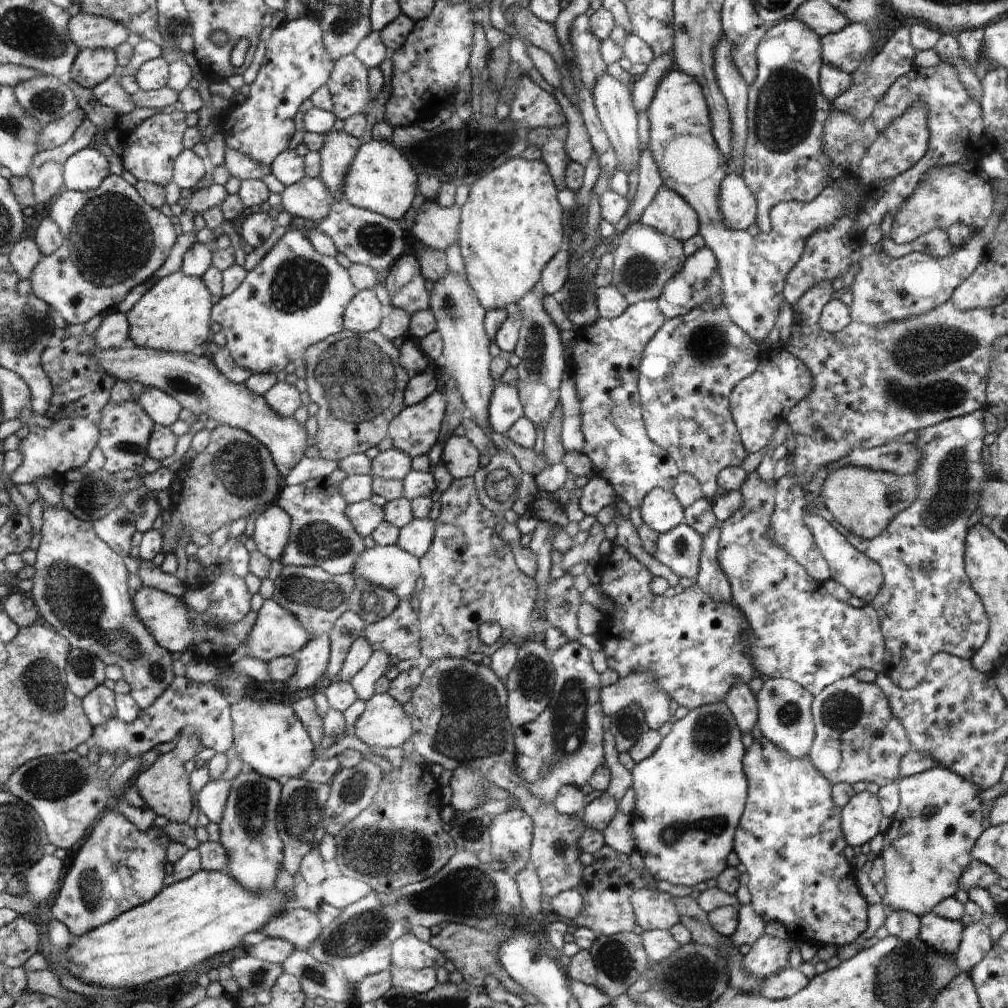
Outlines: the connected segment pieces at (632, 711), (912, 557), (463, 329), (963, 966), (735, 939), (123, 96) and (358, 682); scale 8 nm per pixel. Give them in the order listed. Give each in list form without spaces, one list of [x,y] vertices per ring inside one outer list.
[[[628,705],[611,716],[609,729],[614,735],[616,748],[619,752],[629,750],[648,732],[644,711],[638,705]]]
[[[982,410],[972,412],[972,414],[964,417],[954,417],[946,419],[942,423],[932,425],[931,427],[923,428],[918,438],[913,441],[913,445],[916,447],[918,454],[920,455],[919,463],[916,463],[913,475],[918,481],[918,495],[916,495],[915,502],[902,511],[899,515],[896,515],[891,520],[889,526],[882,532],[882,534],[875,536],[874,539],[865,539],[855,534],[848,536],[849,543],[854,545],[860,552],[863,552],[876,561],[884,571],[884,584],[882,590],[879,592],[876,599],[870,603],[876,610],[877,615],[880,616],[880,626],[884,632],[886,640],[886,669],[884,674],[889,676],[900,688],[913,689],[918,687],[920,683],[925,680],[928,672],[928,666],[934,656],[939,653],[948,653],[960,657],[961,659],[971,659],[984,644],[984,641],[988,638],[989,633],[989,620],[986,616],[986,611],[982,601],[980,600],[979,593],[975,591],[971,584],[971,580],[964,572],[964,550],[967,550],[967,544],[964,544],[964,538],[967,538],[966,532],[968,532],[968,518],[972,516],[972,512],[976,510],[976,504],[978,504],[978,496],[981,496],[983,490],[984,480],[986,480],[986,474],[984,474],[984,464],[982,464],[982,456],[980,456],[980,450],[982,446],[985,446],[983,438],[986,436],[986,430],[984,430],[984,422],[982,422]]]
[[[448,273],[441,282],[435,283],[431,294],[431,307],[429,308],[437,322],[437,330],[443,340],[444,365],[441,370],[448,373],[449,378],[455,382],[472,420],[476,421],[481,429],[488,425],[491,396],[494,394],[494,380],[490,376],[490,352],[484,332],[487,310],[479,300],[475,289],[471,287],[467,278],[460,278]]]
[[[983,920],[964,926],[962,935],[954,962],[958,971],[968,973],[991,951],[994,943],[988,923]]]
[[[752,904],[740,905],[738,909],[739,923],[734,934],[729,937],[736,949],[742,944],[754,944],[766,934],[766,922]]]
[[[116,70],[114,75],[91,90],[91,98],[99,105],[116,109],[122,115],[132,112],[136,106],[132,102],[131,95],[118,84],[120,77],[120,72]]]
[[[376,649],[368,662],[351,678],[350,684],[355,689],[358,699],[366,702],[374,695],[375,684],[383,678],[390,669],[388,654]]]

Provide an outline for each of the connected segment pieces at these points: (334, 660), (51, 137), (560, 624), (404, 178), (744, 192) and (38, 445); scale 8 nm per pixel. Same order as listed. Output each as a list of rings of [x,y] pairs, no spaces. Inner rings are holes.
[[[352,608],[344,612],[336,620],[334,626],[328,632],[328,639],[331,642],[331,663],[328,664],[328,678],[331,680],[336,679],[337,674],[344,664],[348,649],[366,626],[364,620]]]
[[[80,108],[76,112],[73,112],[68,116],[64,115],[52,124],[46,126],[40,135],[40,150],[58,148],[58,146],[70,142],[70,140],[74,138],[76,130],[82,126],[85,118],[84,109]]]
[[[566,572],[554,580],[545,590],[546,604],[543,616],[550,625],[561,630],[568,642],[578,642],[580,629],[577,612],[581,603],[581,594],[573,585],[574,575]]]
[[[371,139],[359,148],[347,172],[341,198],[346,199],[355,207],[368,209],[389,219],[402,222],[404,214],[412,206],[418,192],[417,174],[408,160],[392,146],[390,141]]]
[[[731,170],[722,182],[722,202],[719,205],[728,228],[746,231],[757,219],[758,201],[754,193],[743,176]]]
[[[56,415],[56,422],[51,428],[36,426],[21,440],[17,450],[24,453],[24,464],[13,474],[12,484],[32,484],[40,476],[63,476],[70,470],[82,468],[89,462],[92,450],[99,444],[98,428],[85,417]]]

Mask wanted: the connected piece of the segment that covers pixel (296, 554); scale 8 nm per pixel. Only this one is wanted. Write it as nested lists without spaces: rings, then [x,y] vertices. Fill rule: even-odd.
[[[324,477],[310,479],[299,485],[285,485],[276,504],[291,516],[290,542],[280,560],[283,565],[320,567],[332,575],[354,572],[355,562],[366,548],[364,538],[348,520],[348,504],[339,491],[339,484]]]

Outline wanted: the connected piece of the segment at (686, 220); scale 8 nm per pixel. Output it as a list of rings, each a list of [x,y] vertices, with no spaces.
[[[662,187],[639,222],[684,243],[698,234],[698,217],[695,208],[679,193]]]

